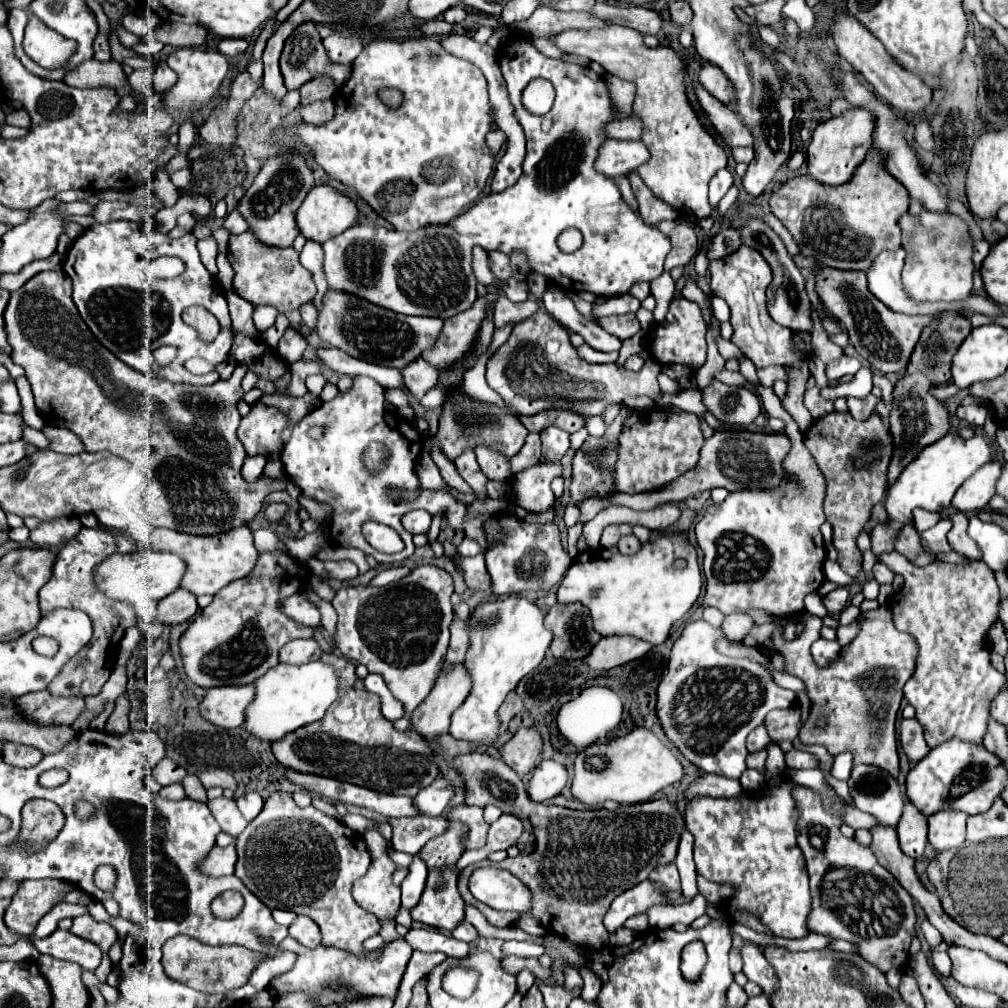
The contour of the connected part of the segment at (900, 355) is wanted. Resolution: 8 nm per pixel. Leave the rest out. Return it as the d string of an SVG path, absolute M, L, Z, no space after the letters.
M819 266L815 270L815 292L827 306L827 310L845 326L851 346L871 364L871 368L883 374L903 374L911 360L911 352L919 342L919 336L927 324L939 316L907 316L891 312L881 300L877 300L869 288L865 272L859 270L835 270Z

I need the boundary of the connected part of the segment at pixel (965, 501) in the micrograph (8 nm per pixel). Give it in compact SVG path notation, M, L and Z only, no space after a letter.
M997 460L979 468L955 494L951 502L953 508L961 512L983 510L989 504L989 500L995 496L995 484L999 480L1001 470L1003 470L1003 464Z

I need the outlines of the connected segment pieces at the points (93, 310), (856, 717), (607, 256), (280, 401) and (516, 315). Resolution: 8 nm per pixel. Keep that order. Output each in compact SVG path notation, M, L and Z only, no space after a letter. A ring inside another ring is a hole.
M107 222L91 226L73 242L63 262L63 270L73 280L73 302L95 338L127 366L149 376L159 376L161 368L155 364L153 352L159 346L171 344L177 346L179 354L175 362L165 368L167 380L197 386L215 384L219 380L219 374L215 370L197 376L185 370L183 364L189 358L203 358L213 366L225 360L231 348L231 318L225 294L217 280L201 264L199 252L195 248L197 238L193 234L185 234L177 240L161 234L159 240L161 242L157 246L153 236L145 234L137 222ZM157 256L179 256L185 262L187 272L175 280L145 278L143 260L151 260ZM193 304L207 308L219 320L221 332L215 340L203 342L199 338L199 332L181 320L183 310Z
M879 606L877 610L861 612L859 632L853 642L843 648L835 662L831 662L827 668L819 668L811 656L811 646L820 638L822 620L804 612L800 622L804 629L795 640L786 642L782 637L782 627L774 630L771 640L774 651L785 656L787 672L805 682L813 702L811 716L799 732L801 742L821 744L829 750L831 756L851 750L853 764L873 764L897 776L899 754L895 720L903 700L903 686L915 672L915 638L907 632L899 632L895 628L891 610L887 606ZM817 716L827 716L827 728L815 728Z
M511 40L509 44L503 44L499 48L499 66L507 82L507 92L515 108L515 118L519 120L527 136L527 156L523 162L523 174L517 184L499 194L483 196L465 214L451 220L449 230L447 224L427 226L415 232L373 228L365 236L365 226L355 224L347 228L343 234L323 244L323 272L331 290L349 292L351 296L359 296L375 306L387 308L397 314L437 316L447 320L471 308L475 300L475 276L471 270L471 248L475 244L483 246L485 250L501 250L505 254L509 254L513 248L521 248L527 252L531 268L535 272L547 276L565 290L593 292L601 298L627 294L633 284L651 282L659 274L663 274L663 262L671 252L669 236L665 236L653 226L647 226L637 216L637 212L623 200L619 186L613 182L613 178L603 176L595 170L599 148L609 138L605 134L605 126L615 120L615 108L605 80L591 68L545 58L527 40ZM533 78L545 78L553 82L557 92L555 104L545 116L531 116L521 104L521 92ZM571 226L583 234L583 244L579 250L565 254L559 250L557 238L563 230Z
M273 392L272 394L264 394L260 402L269 405L277 406L281 408L289 418L291 418L291 426L287 430L283 430L283 436L281 440L287 442L289 440L289 434L291 434L291 428L295 422L299 422L307 412L311 412L317 404L321 404L319 396L313 396L313 394L305 394L301 398L293 398L293 396L285 396L285 394L279 394L279 392Z
M501 296L493 308L493 324L495 324L495 330L499 328L505 328L507 324L519 324L521 320L525 320L527 316L535 314L541 306L537 306L537 300L531 296L529 300L525 302L511 302L509 298Z

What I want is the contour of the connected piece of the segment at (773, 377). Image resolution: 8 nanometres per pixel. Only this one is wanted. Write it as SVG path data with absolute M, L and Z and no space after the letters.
M767 366L767 368L757 370L757 380L759 380L759 384L763 384L763 386L773 386L777 380L787 382L789 376L787 376L787 370L781 368L781 366Z

